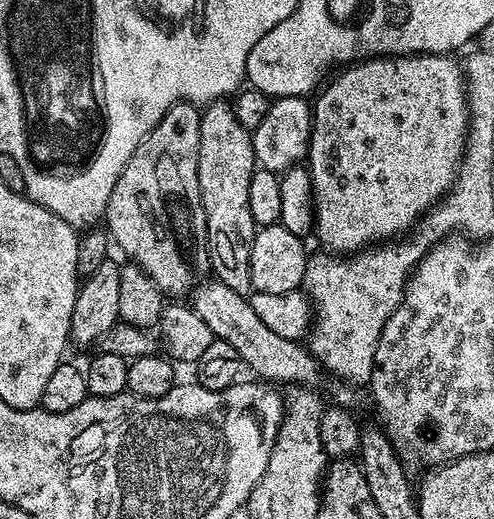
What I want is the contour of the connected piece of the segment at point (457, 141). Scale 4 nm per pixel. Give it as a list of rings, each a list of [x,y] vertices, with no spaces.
[[[415,53],[404,57],[371,57],[368,61],[356,61],[339,68],[317,90],[312,101],[310,146],[306,152],[306,161],[314,192],[314,228],[312,233],[313,236],[318,236],[318,241],[322,244],[319,246],[323,250],[334,255],[353,255],[377,246],[379,243],[401,238],[403,235],[409,234],[410,230],[418,224],[420,218],[429,213],[453,189],[455,181],[458,180],[462,154],[466,152],[466,134],[470,127],[470,107],[466,104],[464,69],[459,62],[457,65],[453,61],[454,59],[453,56],[444,53]]]

